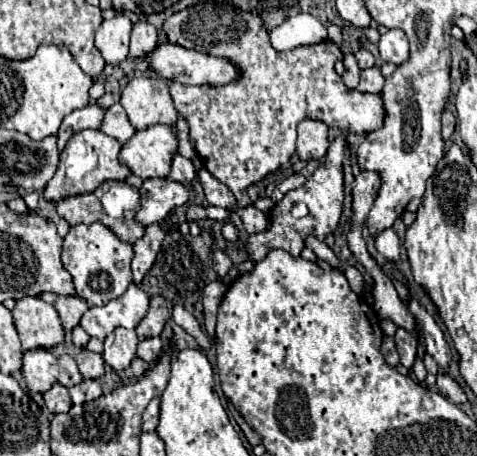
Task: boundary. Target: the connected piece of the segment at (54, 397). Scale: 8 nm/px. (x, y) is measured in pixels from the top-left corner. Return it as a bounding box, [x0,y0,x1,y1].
[44,383,72,413]

